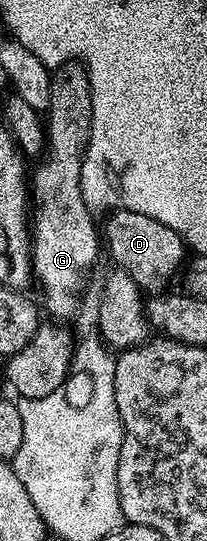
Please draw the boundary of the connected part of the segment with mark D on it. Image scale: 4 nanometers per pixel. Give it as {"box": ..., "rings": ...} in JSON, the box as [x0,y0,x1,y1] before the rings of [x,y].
{"box":[103,209,187,293],"rings":[[[113,209],[105,227],[103,223],[103,243],[107,251],[109,247],[110,257],[117,262],[114,264],[126,271],[145,293],[164,292],[169,278],[182,270],[187,259],[185,242],[175,229],[167,229],[167,225],[155,221],[155,217],[147,217],[138,211]]]}

